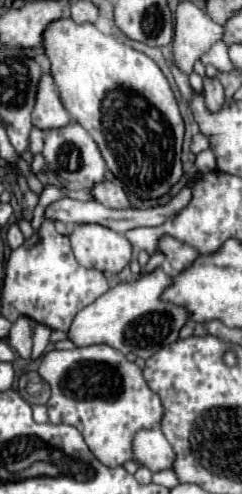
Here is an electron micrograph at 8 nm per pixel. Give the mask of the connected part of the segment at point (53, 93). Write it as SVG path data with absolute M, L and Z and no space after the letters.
M49 73L41 75L35 95L35 109L33 109L33 125L39 129L59 129L61 125L67 125L71 117L67 115L59 91L53 83L53 77Z

